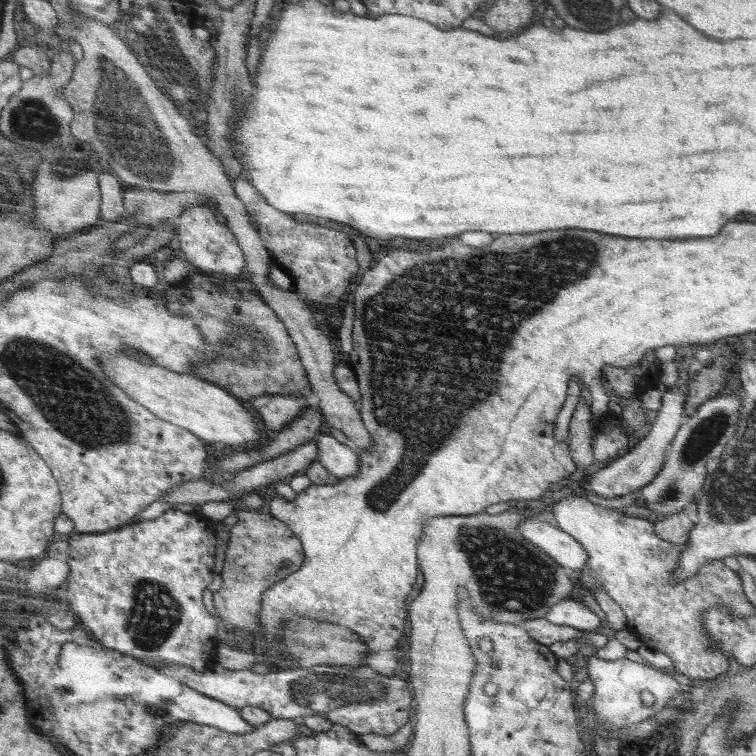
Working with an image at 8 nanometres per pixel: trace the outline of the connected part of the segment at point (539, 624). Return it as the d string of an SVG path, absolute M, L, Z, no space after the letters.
M535 618L534 620L527 620L521 625L534 637L535 641L540 644L546 644L547 647L554 644L554 642L566 642L568 640L576 640L582 645L591 644L597 648L603 648L609 641L607 636L599 633L590 633L590 631L580 630L573 626L566 626L560 624L552 624L545 618Z

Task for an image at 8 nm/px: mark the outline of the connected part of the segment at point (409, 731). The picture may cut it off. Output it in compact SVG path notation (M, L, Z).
M410 708L410 724L402 726L398 732L390 736L380 736L379 734L360 734L359 739L366 748L373 749L378 752L394 752L406 749L413 736L415 724L417 722L417 709Z

